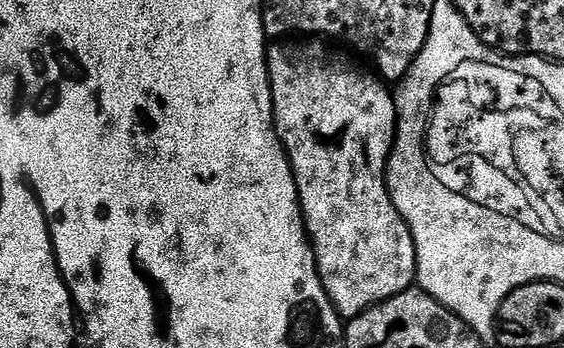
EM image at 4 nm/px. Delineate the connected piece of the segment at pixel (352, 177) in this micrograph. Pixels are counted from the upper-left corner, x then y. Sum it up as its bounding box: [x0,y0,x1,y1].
[266,44,418,320]

